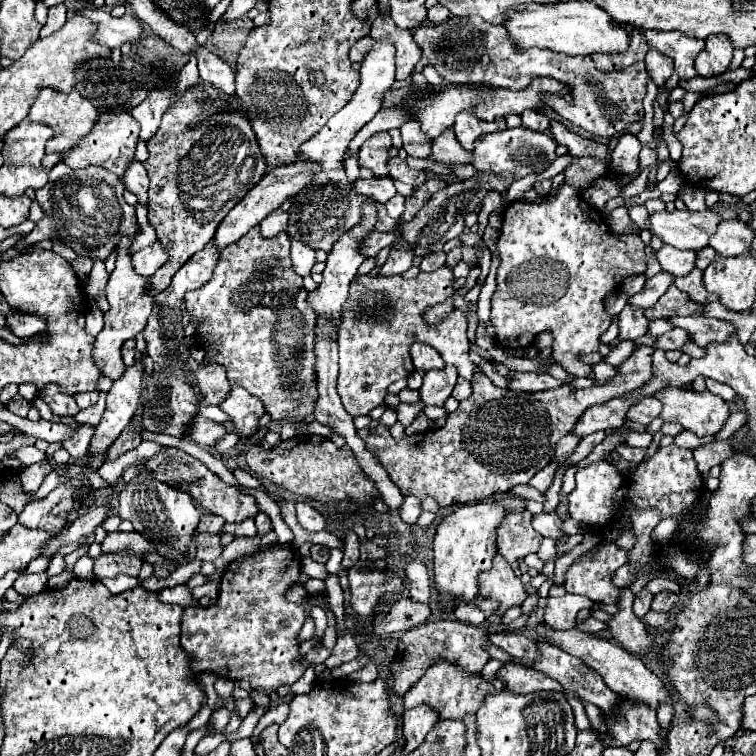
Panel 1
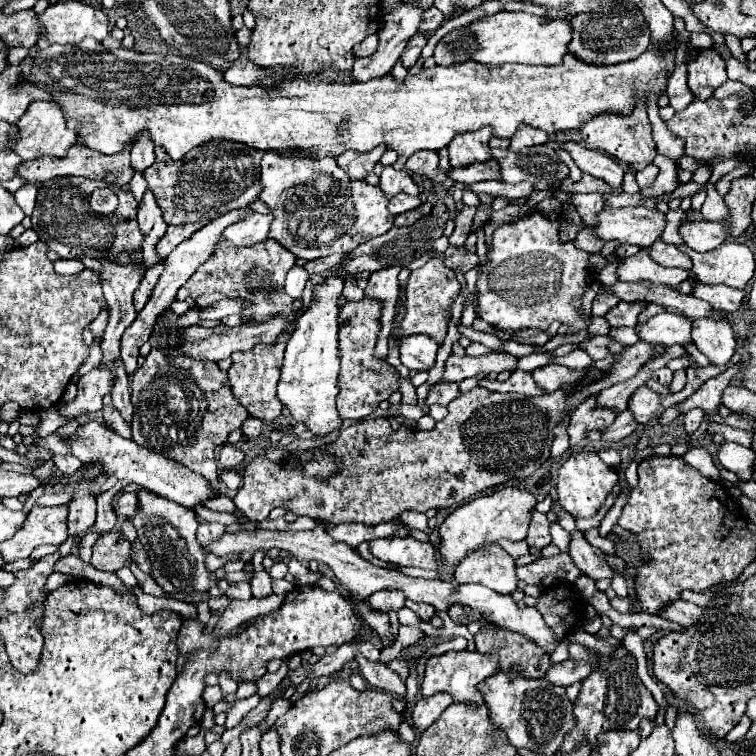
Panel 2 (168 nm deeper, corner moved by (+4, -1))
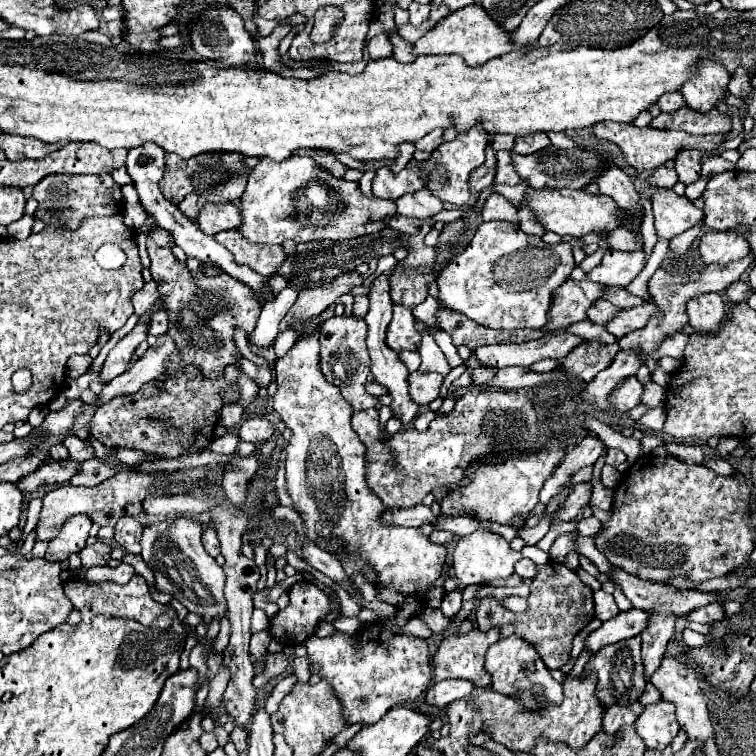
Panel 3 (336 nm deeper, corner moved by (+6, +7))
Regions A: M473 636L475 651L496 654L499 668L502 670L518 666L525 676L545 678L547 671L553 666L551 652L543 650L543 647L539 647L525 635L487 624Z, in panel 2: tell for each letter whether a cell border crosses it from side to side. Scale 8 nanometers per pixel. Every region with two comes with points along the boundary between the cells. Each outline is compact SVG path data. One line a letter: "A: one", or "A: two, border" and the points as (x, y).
A: one

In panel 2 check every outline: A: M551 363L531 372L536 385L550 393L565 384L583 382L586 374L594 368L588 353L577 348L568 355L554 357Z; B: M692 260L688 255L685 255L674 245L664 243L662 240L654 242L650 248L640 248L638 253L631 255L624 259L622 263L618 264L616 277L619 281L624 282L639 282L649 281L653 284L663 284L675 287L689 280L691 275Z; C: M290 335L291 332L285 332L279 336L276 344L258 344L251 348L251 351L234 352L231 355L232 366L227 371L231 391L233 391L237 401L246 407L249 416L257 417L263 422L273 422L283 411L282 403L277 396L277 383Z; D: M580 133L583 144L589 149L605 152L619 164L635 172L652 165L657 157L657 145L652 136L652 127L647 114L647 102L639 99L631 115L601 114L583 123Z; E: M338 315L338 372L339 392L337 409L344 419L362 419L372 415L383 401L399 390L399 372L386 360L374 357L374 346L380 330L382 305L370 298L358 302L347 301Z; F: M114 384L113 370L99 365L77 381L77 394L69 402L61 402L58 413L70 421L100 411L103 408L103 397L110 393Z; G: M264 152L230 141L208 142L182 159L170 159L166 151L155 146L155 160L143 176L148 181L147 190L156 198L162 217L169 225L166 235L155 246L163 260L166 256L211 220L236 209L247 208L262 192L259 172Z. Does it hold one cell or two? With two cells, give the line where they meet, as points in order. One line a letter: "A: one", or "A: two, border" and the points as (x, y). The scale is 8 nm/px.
A: two, border (552, 364), (567, 365), (574, 369), (592, 366)
B: two, border (645, 248), (645, 251), (652, 259), (664, 265), (683, 267), (689, 273)
C: one
D: one
E: one
F: one
G: two, border (210, 220), (202, 219), (169, 225)

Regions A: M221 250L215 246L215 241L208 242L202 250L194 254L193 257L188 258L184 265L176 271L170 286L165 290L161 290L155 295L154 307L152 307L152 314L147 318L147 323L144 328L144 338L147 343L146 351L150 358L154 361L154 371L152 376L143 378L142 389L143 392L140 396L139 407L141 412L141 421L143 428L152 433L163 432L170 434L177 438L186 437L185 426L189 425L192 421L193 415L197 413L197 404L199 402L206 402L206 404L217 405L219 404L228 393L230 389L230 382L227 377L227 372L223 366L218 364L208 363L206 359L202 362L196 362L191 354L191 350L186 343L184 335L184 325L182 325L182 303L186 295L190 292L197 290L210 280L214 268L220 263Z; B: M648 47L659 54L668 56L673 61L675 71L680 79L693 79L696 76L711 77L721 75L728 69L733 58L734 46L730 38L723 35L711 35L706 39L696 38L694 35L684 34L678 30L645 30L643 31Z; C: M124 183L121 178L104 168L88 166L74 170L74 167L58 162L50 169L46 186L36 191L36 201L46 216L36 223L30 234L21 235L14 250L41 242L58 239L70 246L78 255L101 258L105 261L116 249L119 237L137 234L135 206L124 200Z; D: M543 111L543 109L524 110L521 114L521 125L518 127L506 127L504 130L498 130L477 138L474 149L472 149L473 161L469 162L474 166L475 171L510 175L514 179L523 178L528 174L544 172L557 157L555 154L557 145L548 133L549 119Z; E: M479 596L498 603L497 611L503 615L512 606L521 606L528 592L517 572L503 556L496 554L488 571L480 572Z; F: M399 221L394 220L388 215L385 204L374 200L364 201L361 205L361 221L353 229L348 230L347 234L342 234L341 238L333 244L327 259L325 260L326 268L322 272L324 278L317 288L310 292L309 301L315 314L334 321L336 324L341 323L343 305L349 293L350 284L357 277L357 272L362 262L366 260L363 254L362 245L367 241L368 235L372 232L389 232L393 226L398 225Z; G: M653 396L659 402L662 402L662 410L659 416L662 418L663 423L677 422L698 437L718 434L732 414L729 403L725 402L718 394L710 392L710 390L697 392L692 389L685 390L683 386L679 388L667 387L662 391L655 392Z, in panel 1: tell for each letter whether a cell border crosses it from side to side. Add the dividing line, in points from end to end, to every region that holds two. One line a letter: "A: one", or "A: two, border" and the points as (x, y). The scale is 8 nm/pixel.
A: one
B: two, border (705, 39), (704, 46), (695, 57), (693, 64), (697, 75)
C: one
D: two, border (520, 125), (535, 131), (547, 132)
E: one
F: two, border (375, 201), (374, 205), (377, 210), (378, 219), (373, 228), (374, 231)
G: one

